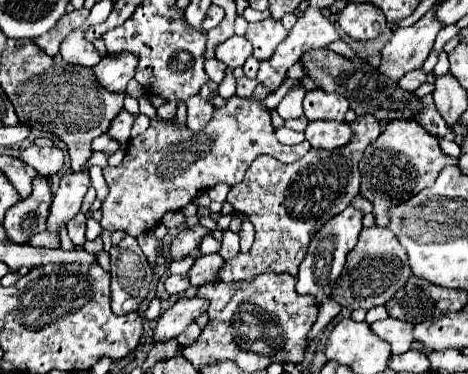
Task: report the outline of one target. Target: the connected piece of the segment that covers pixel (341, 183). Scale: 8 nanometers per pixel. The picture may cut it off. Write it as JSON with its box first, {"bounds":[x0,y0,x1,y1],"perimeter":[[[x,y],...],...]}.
{"bounds":[220,114,382,282],"perimeter":[[[374,114],[356,116],[350,122],[352,140],[338,150],[310,148],[308,154],[292,164],[260,154],[248,168],[244,180],[230,188],[228,204],[248,214],[256,228],[256,240],[248,254],[238,254],[224,262],[220,280],[224,282],[252,282],[256,274],[290,272],[298,274],[298,266],[308,250],[308,242],[332,214],[348,208],[354,196],[360,194],[360,168],[358,162],[364,150],[382,132],[380,120]]]}

